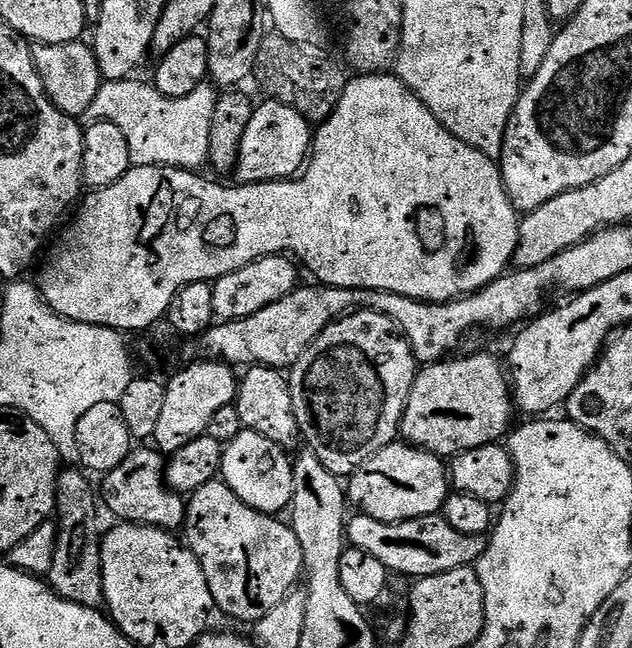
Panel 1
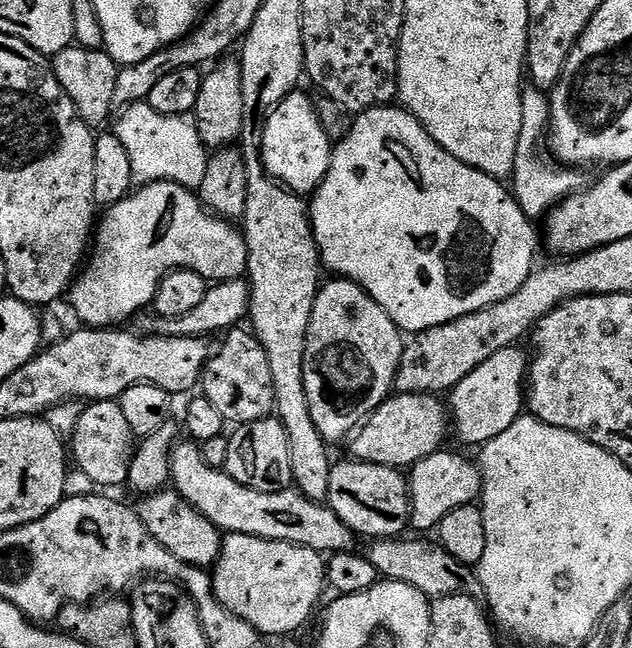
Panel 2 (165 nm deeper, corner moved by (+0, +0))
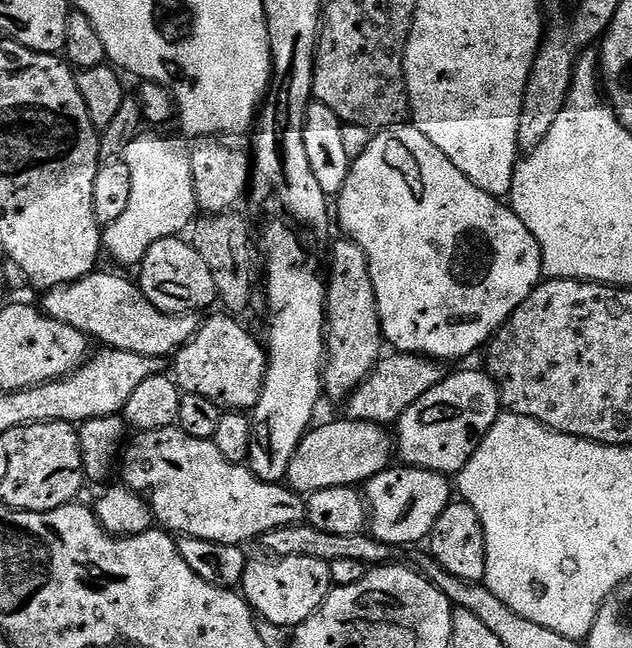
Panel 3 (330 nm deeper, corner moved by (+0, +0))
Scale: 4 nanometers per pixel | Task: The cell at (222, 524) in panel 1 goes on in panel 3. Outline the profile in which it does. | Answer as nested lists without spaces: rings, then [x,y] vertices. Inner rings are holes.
[[[281,556],[276,559],[264,558],[268,560],[253,559],[244,571],[244,577],[240,583],[242,595],[248,601],[253,613],[261,621],[273,623],[276,626],[284,627],[289,630],[295,630],[300,625],[307,622],[317,610],[322,606],[322,602],[330,595],[333,590],[332,583],[332,565],[318,558],[290,558]]]

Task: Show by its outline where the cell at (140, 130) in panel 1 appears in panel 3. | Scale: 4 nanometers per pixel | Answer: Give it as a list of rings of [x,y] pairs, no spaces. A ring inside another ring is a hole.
[[[139,133],[122,158],[130,171],[129,205],[117,221],[101,231],[101,247],[118,263],[134,268],[144,260],[146,250],[154,242],[183,235],[195,223],[199,208],[194,196],[190,154],[178,152],[172,141],[156,134]]]

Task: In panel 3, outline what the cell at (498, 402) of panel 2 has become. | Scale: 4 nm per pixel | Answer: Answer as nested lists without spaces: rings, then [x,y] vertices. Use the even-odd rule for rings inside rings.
[[[487,371],[445,375],[434,390],[426,390],[394,425],[394,452],[409,468],[434,470],[455,477],[484,441],[484,435],[502,414],[500,391]]]

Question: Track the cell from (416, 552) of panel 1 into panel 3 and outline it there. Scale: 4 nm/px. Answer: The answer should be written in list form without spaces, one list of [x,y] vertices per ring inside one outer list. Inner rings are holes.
[[[176,426],[163,428],[162,430],[154,430],[153,432],[141,432],[133,435],[133,437],[133,440],[131,437],[131,439],[127,441],[126,447],[122,452],[122,464],[124,460],[123,487],[143,496],[144,501],[146,501],[152,508],[155,523],[159,525],[161,529],[167,530],[169,533],[179,534],[180,536],[189,536],[190,538],[202,538],[206,542],[214,542],[215,544],[239,544],[244,546],[247,545],[247,540],[259,541],[270,530],[278,530],[282,526],[298,524],[305,519],[306,500],[301,493],[293,492],[291,488],[285,486],[283,483],[268,484],[264,480],[258,479],[257,476],[252,473],[251,468],[244,464],[230,463],[226,458],[222,458],[222,454],[218,454],[218,446],[213,444],[210,440],[190,438]]]

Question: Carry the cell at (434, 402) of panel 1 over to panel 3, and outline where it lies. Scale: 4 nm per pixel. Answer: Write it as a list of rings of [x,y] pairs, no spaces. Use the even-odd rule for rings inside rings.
[[[347,418],[319,424],[304,433],[298,450],[294,450],[294,458],[290,458],[286,484],[293,492],[311,494],[318,490],[363,486],[393,463],[394,440],[387,427]]]

